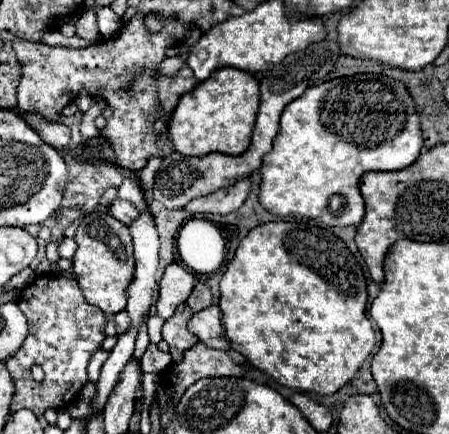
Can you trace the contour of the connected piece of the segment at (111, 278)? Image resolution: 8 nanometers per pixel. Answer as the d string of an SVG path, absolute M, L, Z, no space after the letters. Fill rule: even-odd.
M88 212L84 214L76 236L78 250L72 258L76 282L84 294L84 298L98 306L104 314L116 314L124 310L124 290L132 280L134 270L134 254L132 254L132 238L128 226L118 222L106 212ZM98 220L100 220L100 236L98 236Z

